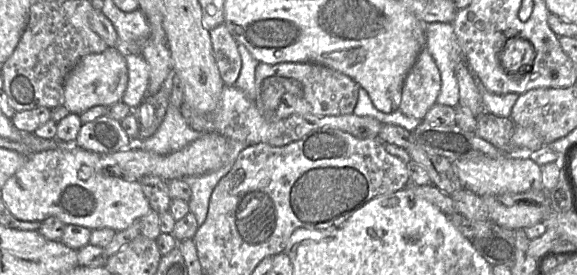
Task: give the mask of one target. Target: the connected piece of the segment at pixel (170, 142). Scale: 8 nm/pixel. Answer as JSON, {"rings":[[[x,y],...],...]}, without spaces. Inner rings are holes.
{"rings":[[[169,104],[157,131],[143,140],[132,139],[132,147],[166,155],[181,150],[202,134],[187,124],[178,107]]]}

